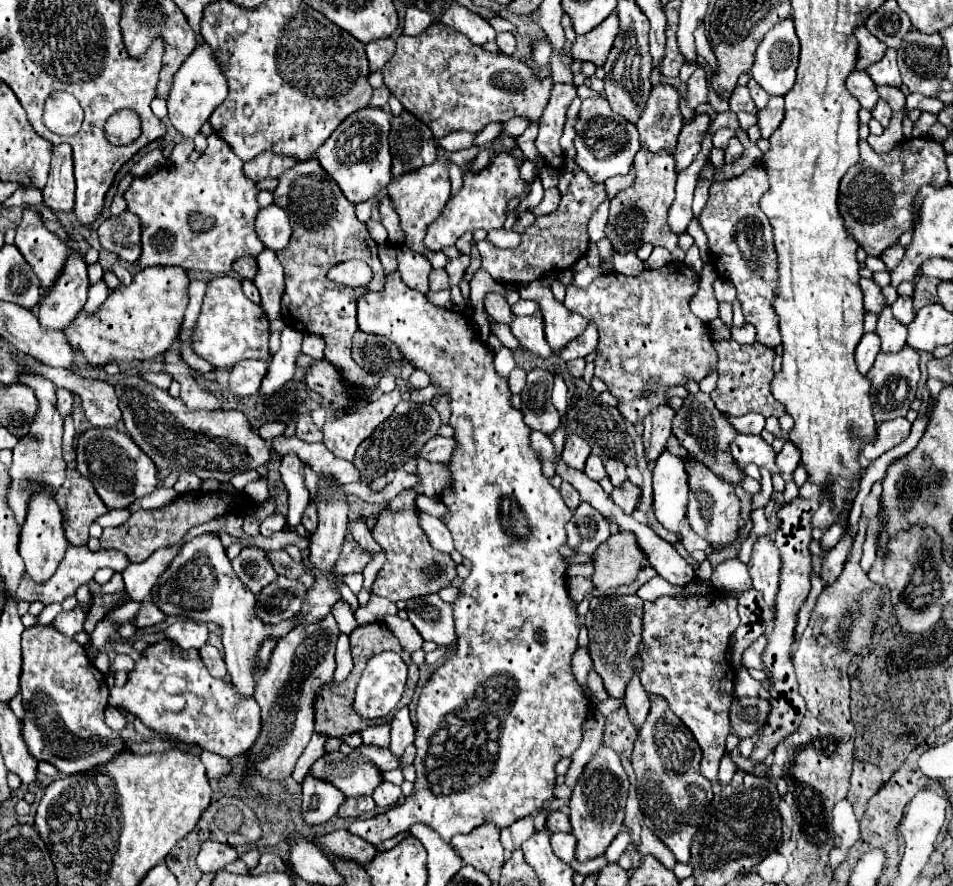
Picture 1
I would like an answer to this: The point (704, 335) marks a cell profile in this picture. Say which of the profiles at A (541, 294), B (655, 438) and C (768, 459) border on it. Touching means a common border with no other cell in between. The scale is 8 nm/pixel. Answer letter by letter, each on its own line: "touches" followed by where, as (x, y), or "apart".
A: touches (575, 312)
B: touches (654, 408)
C: apart

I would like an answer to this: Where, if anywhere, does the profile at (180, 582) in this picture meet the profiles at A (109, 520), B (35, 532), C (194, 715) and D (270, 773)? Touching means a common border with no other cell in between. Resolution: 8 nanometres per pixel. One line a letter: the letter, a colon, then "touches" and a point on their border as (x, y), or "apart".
A: apart
B: apart
C: touches (236, 690)
D: touches (289, 631)

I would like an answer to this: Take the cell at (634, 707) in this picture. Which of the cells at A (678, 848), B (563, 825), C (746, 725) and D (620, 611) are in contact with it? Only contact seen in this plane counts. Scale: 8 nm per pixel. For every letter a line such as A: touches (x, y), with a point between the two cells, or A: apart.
A: touches (649, 710)
B: apart
C: apart
D: touches (631, 675)

